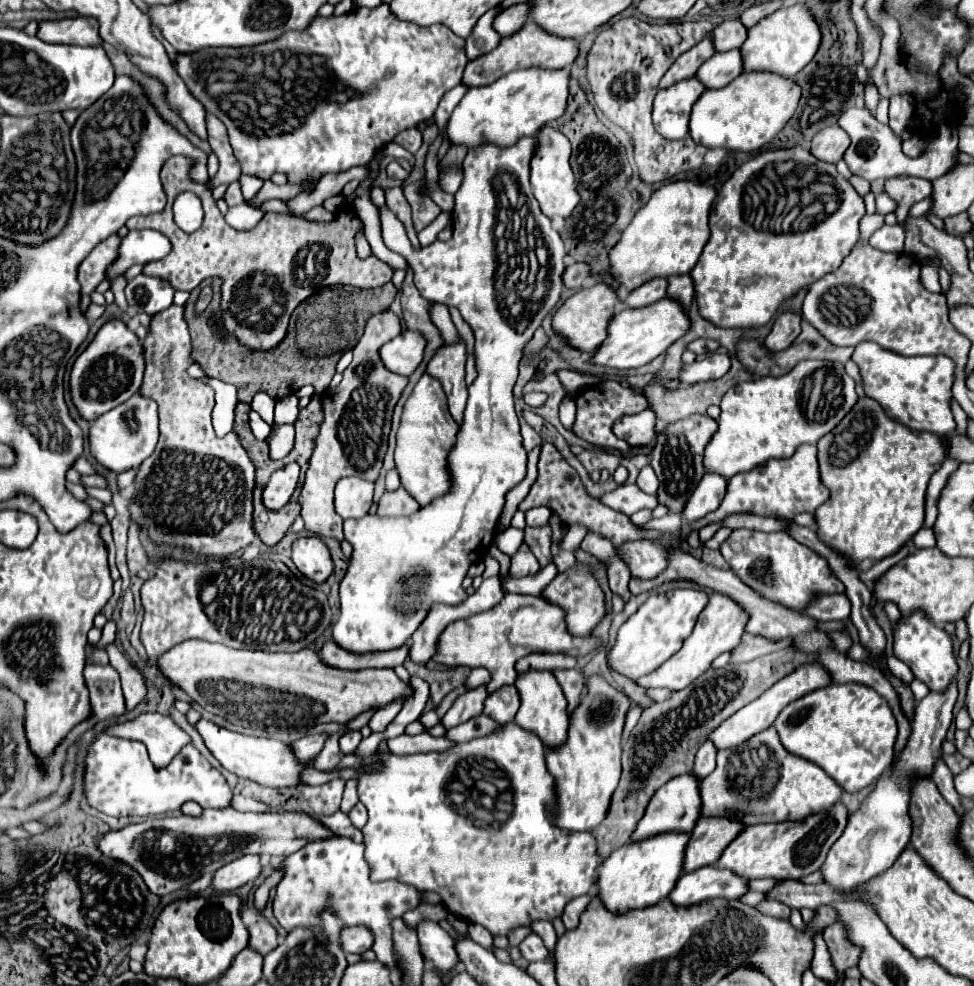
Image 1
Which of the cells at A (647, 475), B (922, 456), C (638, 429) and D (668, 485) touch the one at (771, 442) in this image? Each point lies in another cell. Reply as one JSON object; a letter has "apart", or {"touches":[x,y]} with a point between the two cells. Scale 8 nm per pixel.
{"A":"apart","B":{"touches":[839,422]},"C":"apart","D":{"touches":[706,446]}}

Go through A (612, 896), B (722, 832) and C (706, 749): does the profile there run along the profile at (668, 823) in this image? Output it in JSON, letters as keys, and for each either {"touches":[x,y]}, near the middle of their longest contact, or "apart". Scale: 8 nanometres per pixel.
{"A":{"touches":[660,831]},"B":{"touches":[695,824]},"C":{"touches":[697,775]}}

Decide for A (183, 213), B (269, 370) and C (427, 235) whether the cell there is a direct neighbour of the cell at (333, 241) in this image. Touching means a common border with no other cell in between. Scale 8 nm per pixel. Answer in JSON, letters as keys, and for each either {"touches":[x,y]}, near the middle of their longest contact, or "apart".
{"A":{"touches":[202,208]},"B":{"touches":[297,306]},"C":"apart"}

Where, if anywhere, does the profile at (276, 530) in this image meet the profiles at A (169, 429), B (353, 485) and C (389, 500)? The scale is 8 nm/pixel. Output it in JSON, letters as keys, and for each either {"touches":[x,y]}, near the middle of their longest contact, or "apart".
{"A":{"touches":[253,505]},"B":"apart","C":"apart"}

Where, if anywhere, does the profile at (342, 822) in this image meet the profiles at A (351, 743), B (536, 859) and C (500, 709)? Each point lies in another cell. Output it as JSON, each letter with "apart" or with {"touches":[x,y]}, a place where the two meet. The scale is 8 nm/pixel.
{"A":"apart","B":{"touches":[363,835]},"C":"apart"}

